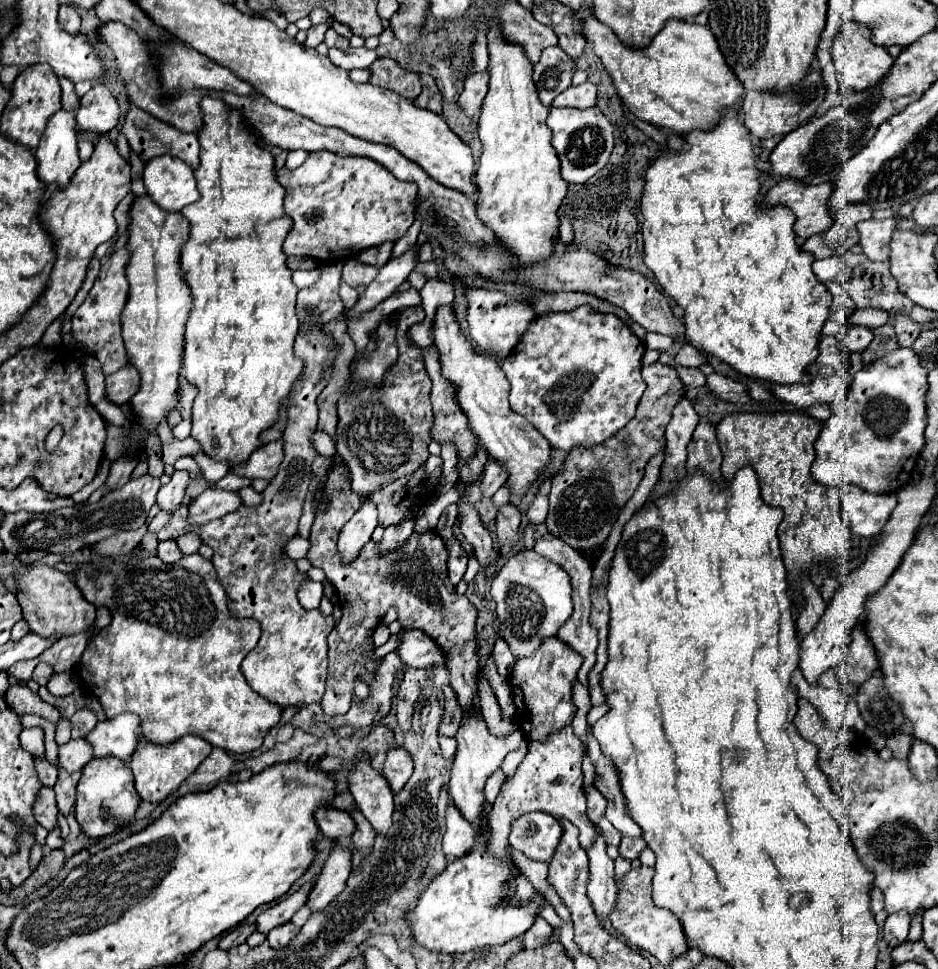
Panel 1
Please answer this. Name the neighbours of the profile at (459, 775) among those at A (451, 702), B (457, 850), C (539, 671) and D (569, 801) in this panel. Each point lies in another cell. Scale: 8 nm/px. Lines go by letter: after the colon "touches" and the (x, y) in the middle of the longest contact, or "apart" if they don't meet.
A: touches (460, 725)
B: touches (464, 818)
C: touches (522, 732)
D: touches (486, 816)

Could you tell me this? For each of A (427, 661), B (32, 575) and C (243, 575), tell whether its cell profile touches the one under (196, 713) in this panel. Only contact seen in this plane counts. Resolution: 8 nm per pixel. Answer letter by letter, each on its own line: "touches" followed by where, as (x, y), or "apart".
A: apart
B: touches (83, 595)
C: touches (253, 647)

